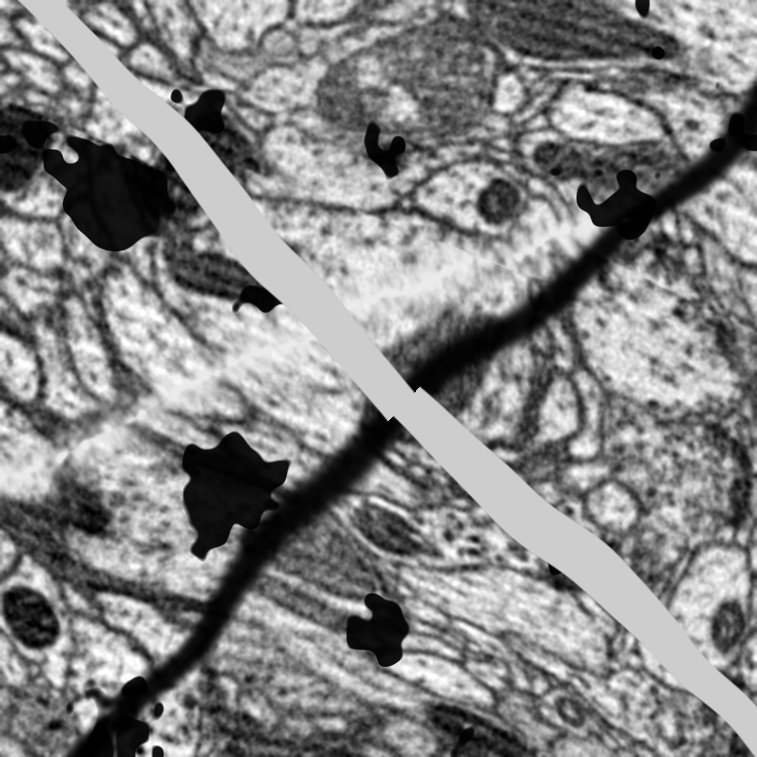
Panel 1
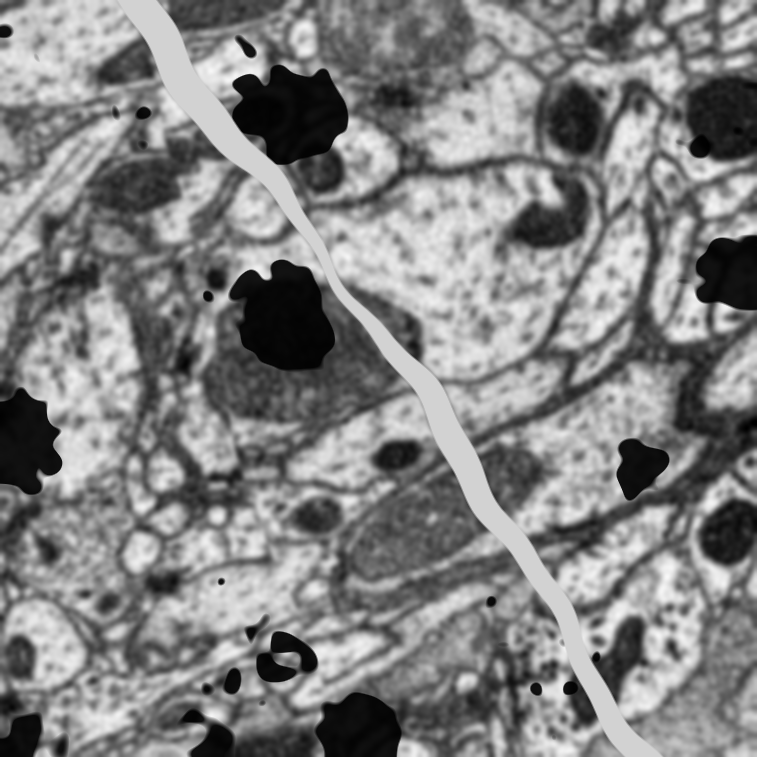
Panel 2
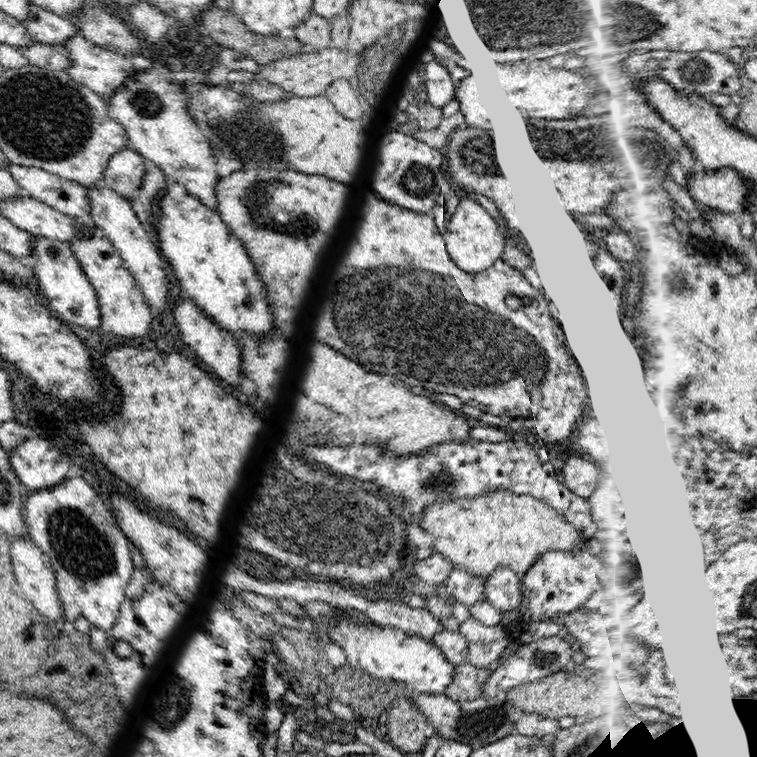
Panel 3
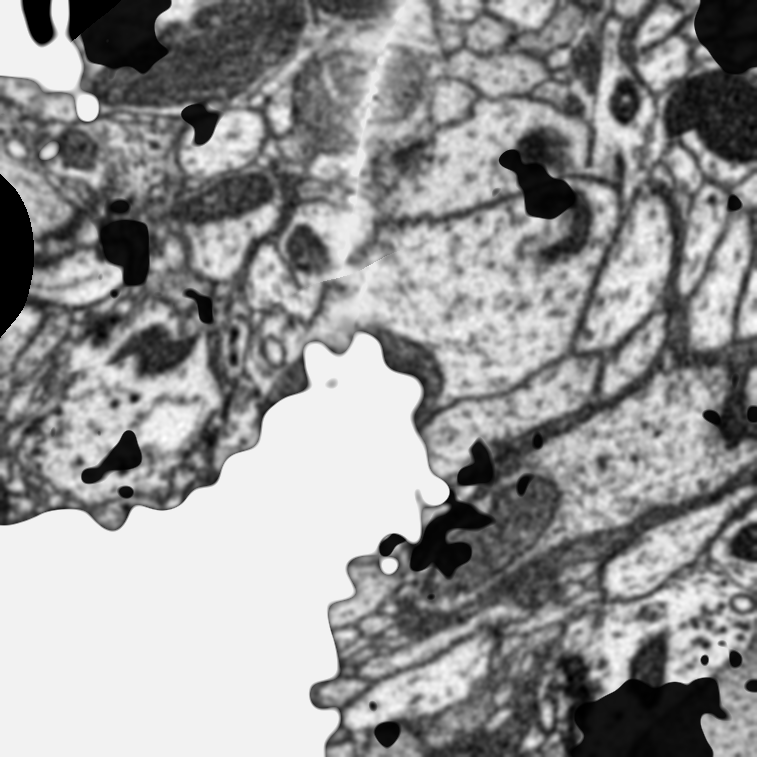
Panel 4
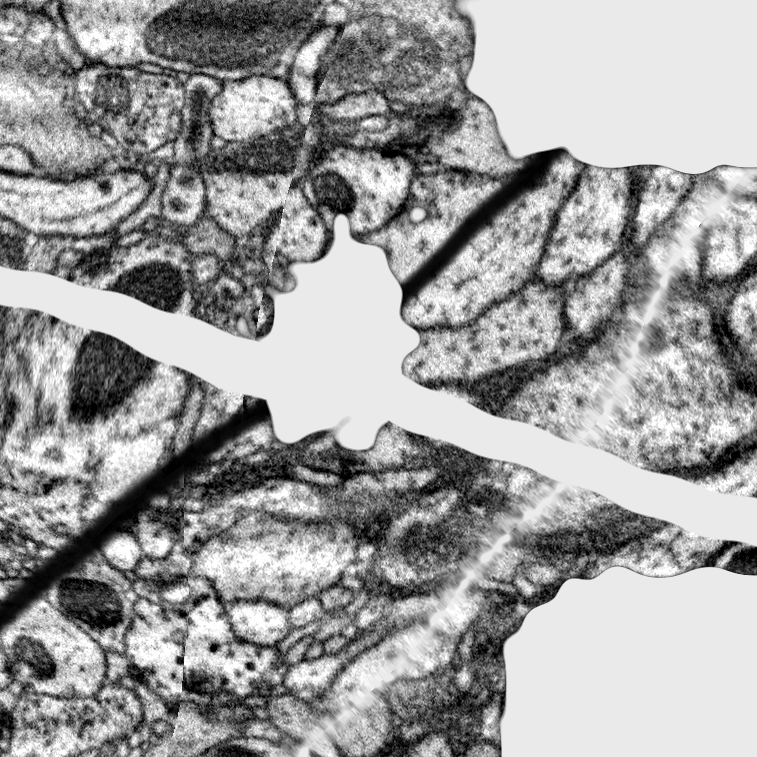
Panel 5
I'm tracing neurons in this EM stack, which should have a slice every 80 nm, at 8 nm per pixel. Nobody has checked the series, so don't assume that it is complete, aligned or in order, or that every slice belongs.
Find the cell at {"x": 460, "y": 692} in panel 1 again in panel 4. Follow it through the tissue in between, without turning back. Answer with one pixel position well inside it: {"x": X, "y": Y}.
{"x": 449, "y": 680}

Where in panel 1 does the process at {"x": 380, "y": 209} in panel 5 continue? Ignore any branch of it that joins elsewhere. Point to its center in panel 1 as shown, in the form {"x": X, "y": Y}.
{"x": 475, "y": 196}

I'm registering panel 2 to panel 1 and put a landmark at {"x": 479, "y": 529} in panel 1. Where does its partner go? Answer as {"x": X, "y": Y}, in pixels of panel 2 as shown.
{"x": 222, "y": 528}

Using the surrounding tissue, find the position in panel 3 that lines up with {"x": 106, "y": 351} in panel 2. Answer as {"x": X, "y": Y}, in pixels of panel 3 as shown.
{"x": 686, "y": 317}

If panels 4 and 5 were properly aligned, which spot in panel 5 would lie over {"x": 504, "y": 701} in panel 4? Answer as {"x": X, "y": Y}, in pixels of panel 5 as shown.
{"x": 462, "y": 687}

